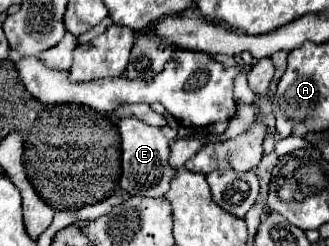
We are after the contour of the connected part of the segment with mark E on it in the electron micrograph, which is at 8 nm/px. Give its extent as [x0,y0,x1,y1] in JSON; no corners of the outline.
[120,118,176,198]

